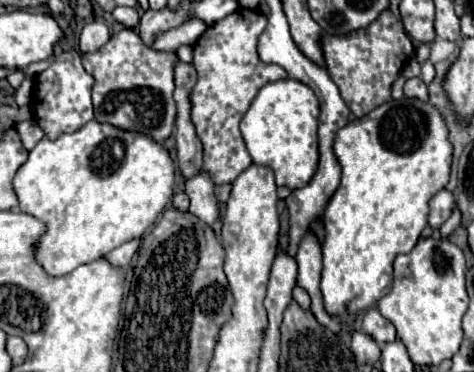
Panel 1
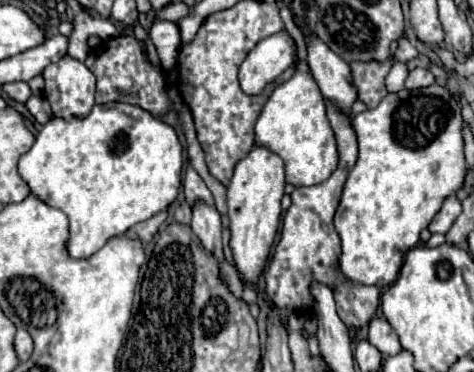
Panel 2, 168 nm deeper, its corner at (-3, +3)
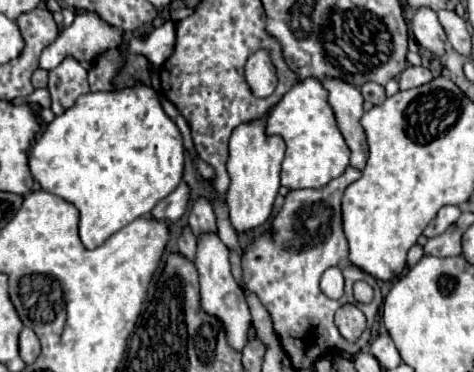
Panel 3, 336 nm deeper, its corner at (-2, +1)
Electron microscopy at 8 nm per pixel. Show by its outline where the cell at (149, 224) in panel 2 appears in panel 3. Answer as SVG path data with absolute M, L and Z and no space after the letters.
M182 182L172 194L168 194L164 200L160 200L156 204L156 208L150 212L150 218L154 218L154 220L166 220L166 222L180 220L180 216L186 212L188 196L190 196L190 190Z

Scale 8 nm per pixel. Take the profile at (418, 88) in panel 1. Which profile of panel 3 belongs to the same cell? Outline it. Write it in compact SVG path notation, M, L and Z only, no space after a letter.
M408 66L400 74L400 90L418 88L422 84L428 84L432 78L434 78L434 74L430 72L430 68L424 68L424 66Z

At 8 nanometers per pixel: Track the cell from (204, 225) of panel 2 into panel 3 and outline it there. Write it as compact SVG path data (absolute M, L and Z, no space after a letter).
M204 232L198 236L198 248L196 248L196 268L200 274L200 296L202 296L202 308L208 314L218 316L228 332L228 342L234 350L242 350L246 344L248 328L250 328L250 310L244 300L244 294L240 286L236 284L232 272L230 272L230 262L228 262L228 248L224 242L218 238L216 232Z

